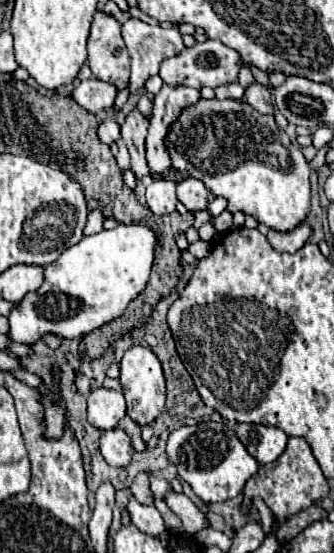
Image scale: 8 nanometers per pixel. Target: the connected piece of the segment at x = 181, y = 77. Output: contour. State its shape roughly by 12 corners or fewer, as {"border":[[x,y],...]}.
{"border":[[216,39],[166,59],[170,87],[238,81],[242,57]]}

